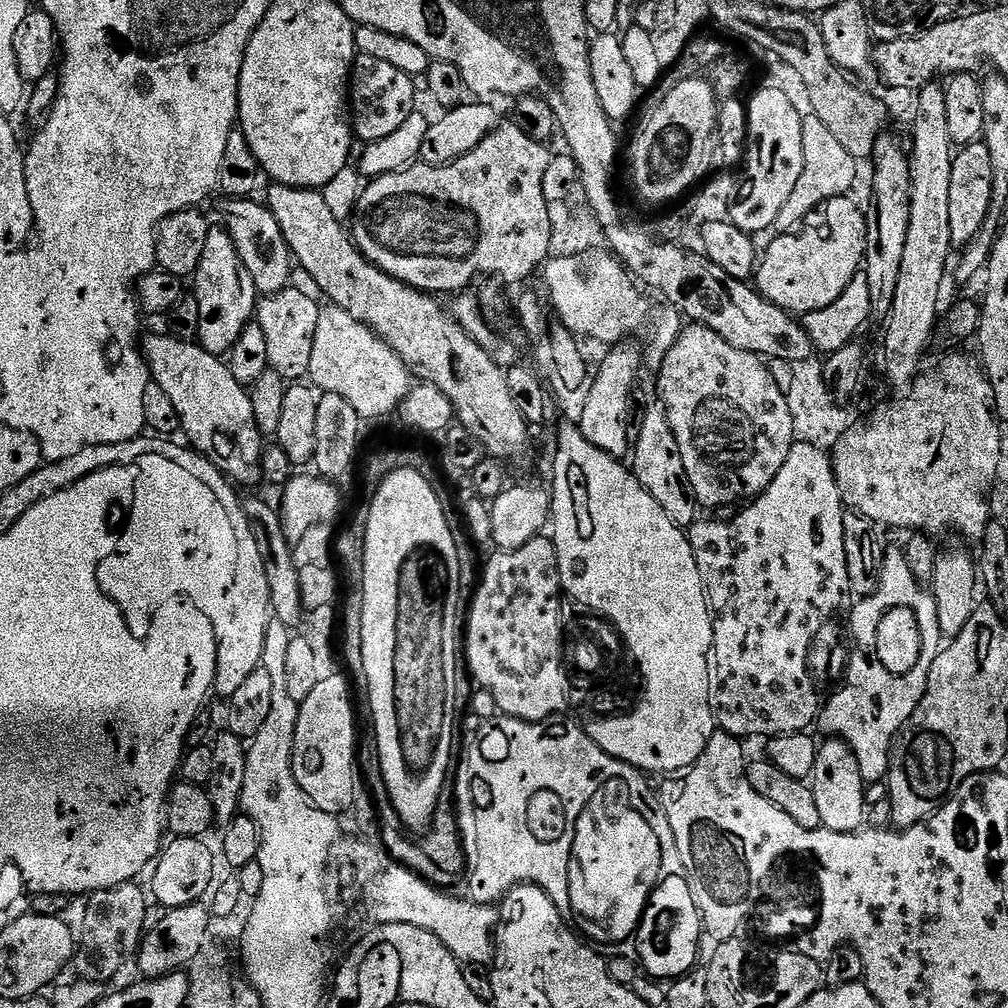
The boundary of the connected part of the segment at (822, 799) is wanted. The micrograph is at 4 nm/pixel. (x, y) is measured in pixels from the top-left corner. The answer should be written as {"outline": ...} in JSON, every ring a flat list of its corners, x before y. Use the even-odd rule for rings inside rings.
{"outline":[[828,738,816,749,816,761,810,777,815,805,823,827,831,832,859,832,866,824,864,791,866,781,862,778,858,758,842,739]]}

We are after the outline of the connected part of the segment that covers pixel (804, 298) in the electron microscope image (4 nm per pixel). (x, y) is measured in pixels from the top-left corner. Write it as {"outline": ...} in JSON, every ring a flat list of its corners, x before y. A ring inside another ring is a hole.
{"outline":[[850,196,830,198,819,216,820,224,809,223,791,234,777,235,765,252,763,249,754,273,756,291,774,302,774,306,793,314,807,314,830,306,865,263,868,217]]}

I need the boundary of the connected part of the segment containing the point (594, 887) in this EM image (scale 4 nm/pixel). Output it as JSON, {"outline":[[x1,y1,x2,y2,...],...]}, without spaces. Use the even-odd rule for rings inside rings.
{"outline":[[497,715,495,719,481,723,480,733,476,741,468,748,464,761,460,764,460,773,455,773,457,780,454,787,454,799,459,805,460,832,464,835,464,855,468,875,467,895,476,904,495,905,503,900,511,888,519,884,539,884,541,890,558,906,558,914,585,941,591,942,605,957,625,956,636,961,644,968,649,977,660,982,668,982,673,978,693,971,698,956,699,936,702,936,702,918,699,908,693,900,682,858,678,854,678,842,674,842,674,830,670,830,670,822,666,818,659,795,647,784,645,773,639,768,632,768,625,760,606,754,589,738,587,731,580,728,572,720,553,718,543,720,541,724,531,724,513,716]]}

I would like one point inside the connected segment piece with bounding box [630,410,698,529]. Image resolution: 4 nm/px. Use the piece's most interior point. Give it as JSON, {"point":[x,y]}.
{"point":[655,460]}

